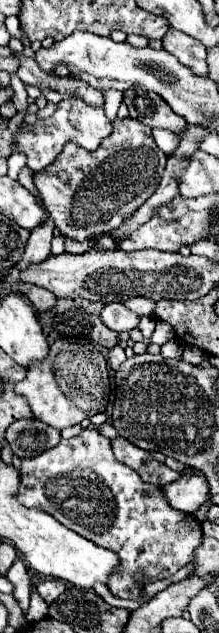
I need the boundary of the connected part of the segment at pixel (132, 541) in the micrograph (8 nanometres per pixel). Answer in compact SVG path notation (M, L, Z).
M96 426L82 430L82 434L76 438L60 440L58 446L44 451L36 458L22 460L20 474L22 474L22 482L18 486L18 496L16 496L20 504L24 504L26 508L38 508L54 516L66 528L78 532L86 540L102 548L108 548L120 556L122 566L110 578L110 584L108 584L110 592L118 598L132 598L132 600L142 598L142 586L134 584L134 578L132 578L136 568L142 568L146 572L146 582L168 578L190 562L194 548L198 548L200 544L200 538L202 538L200 522L194 520L192 514L174 512L174 508L166 504L162 490L158 486L142 482L132 468L118 462L112 454L110 438L102 436Z

